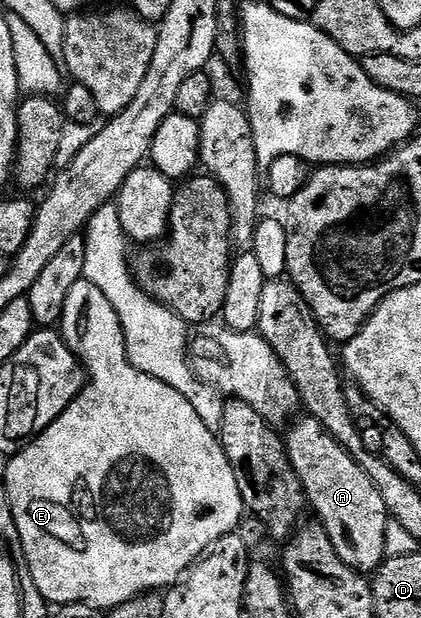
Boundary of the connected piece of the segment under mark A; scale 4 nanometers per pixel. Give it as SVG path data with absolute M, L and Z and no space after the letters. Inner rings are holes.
M303 419L291 425L288 436L286 432L286 447L292 469L304 487L307 503L311 511L312 508L316 511L321 520L317 521L342 562L360 574L375 573L386 559L384 539L390 525L386 502L382 502L382 494L351 454L318 421Z

